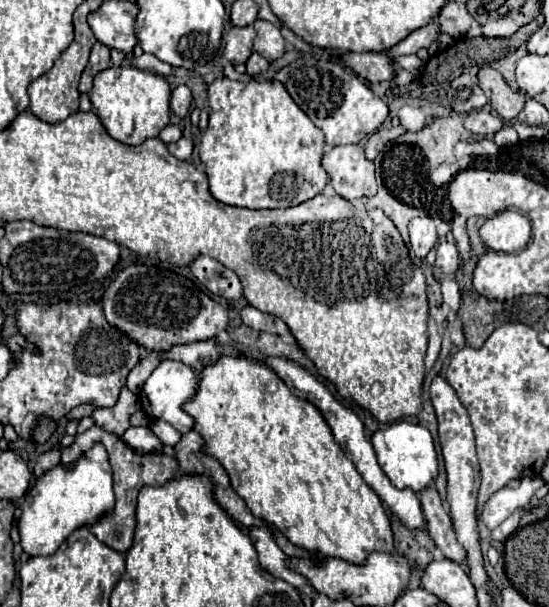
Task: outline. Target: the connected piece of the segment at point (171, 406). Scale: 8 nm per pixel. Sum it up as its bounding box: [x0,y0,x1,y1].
[140,361,200,433]

